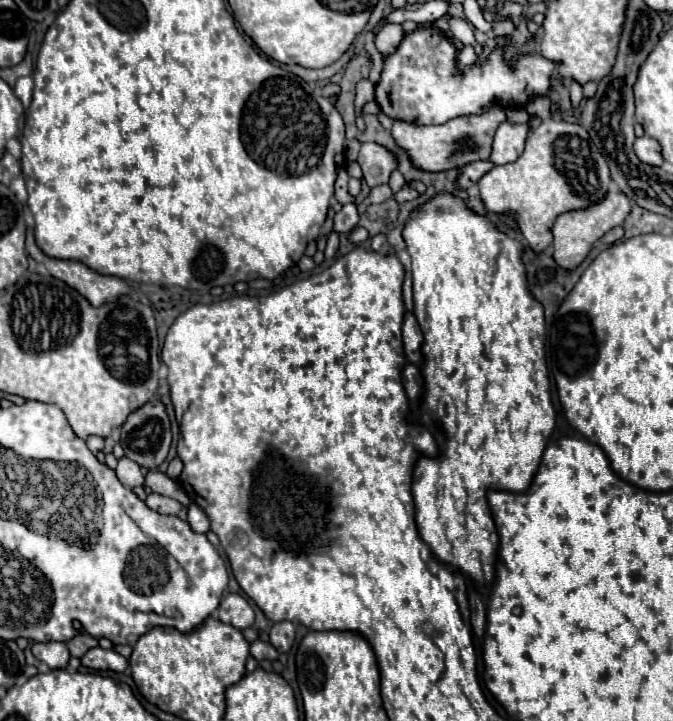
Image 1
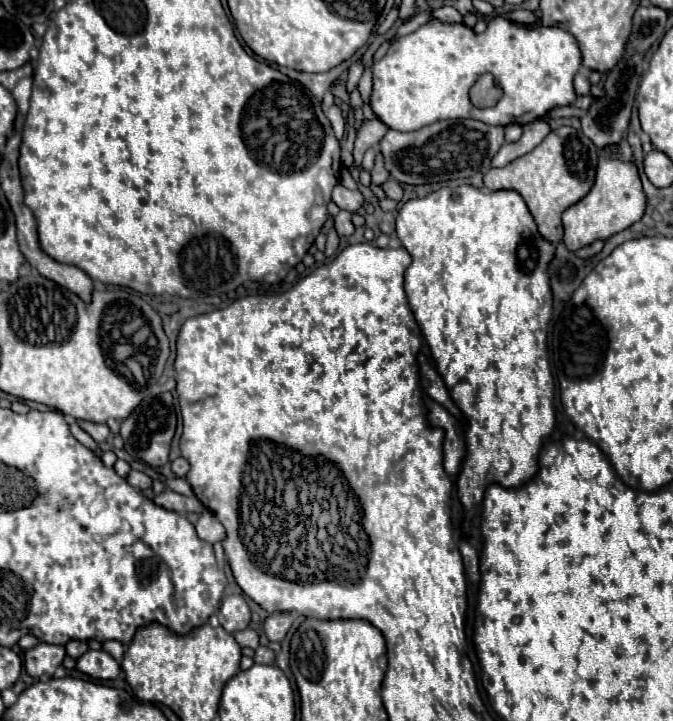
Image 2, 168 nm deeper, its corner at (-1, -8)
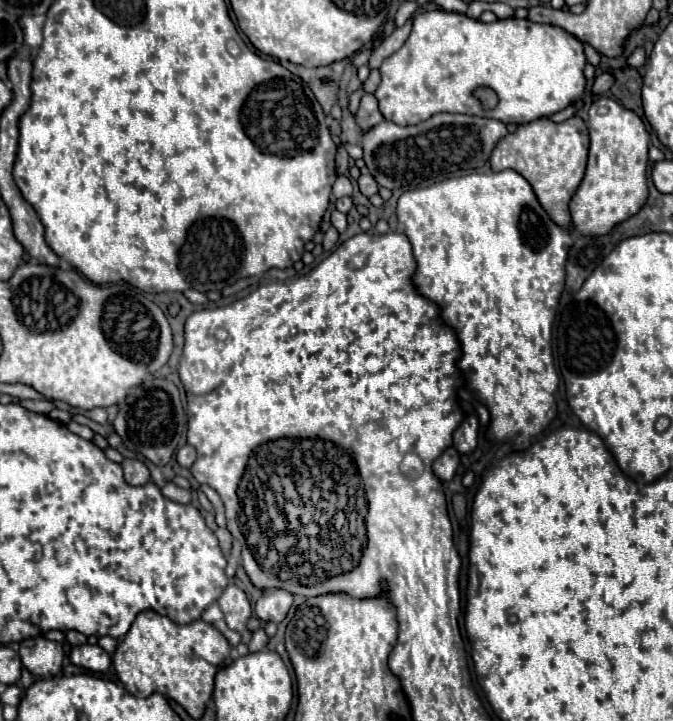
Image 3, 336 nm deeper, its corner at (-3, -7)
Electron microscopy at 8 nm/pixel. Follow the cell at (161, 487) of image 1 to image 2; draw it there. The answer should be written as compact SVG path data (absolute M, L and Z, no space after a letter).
M131 470L129 476L127 476L127 482L133 486L133 488L139 488L139 490L147 490L151 488L153 480L145 474L145 472L139 472L139 470Z

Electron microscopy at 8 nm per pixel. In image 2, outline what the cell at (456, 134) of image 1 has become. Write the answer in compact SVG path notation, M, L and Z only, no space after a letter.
M441 120L435 124L429 124L421 130L415 132L397 132L389 130L385 138L379 142L385 166L391 174L401 184L429 184L429 182L447 182L447 180L457 180L457 178L469 178L477 172L487 172L491 158L497 154L497 150L505 144L503 140L503 126L489 126L479 120Z

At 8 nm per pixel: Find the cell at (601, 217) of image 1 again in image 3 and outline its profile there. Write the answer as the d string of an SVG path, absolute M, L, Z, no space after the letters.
M599 97L593 101L587 127L591 137L587 171L569 203L569 209L573 225L581 235L605 235L617 223L635 215L647 201L649 131L635 111L621 107L611 97Z

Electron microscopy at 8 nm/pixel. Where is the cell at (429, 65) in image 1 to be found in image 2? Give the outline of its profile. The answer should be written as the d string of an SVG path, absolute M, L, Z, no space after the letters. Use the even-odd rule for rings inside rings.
M493 16L487 24L487 30L483 34L473 34L473 30L465 24L443 24L439 20L433 20L425 26L421 26L419 30L407 34L407 36L401 36L397 42L391 44L391 48L387 50L385 58L381 58L379 62L373 64L373 94L371 94L371 108L373 112L377 114L377 118L381 122L385 122L389 128L395 128L399 132L413 132L415 128L423 128L427 124L433 124L435 120L455 120L455 118L473 118L473 120L483 120L485 124L499 124L499 126L507 126L507 124L529 124L529 122L535 122L539 120L541 116L545 116L547 112L551 112L553 108L559 108L559 106L571 106L577 98L575 90L573 90L573 76L577 74L577 70L581 68L581 52L579 52L579 46L577 46L577 40L561 30L561 28L545 28L541 24L535 24L535 26L517 26L515 22L507 20L507 18L501 18L501 16ZM481 74L503 74L503 96L501 100L493 106L493 108L477 108L471 104L469 100L469 88L475 84L475 80L481 76Z

